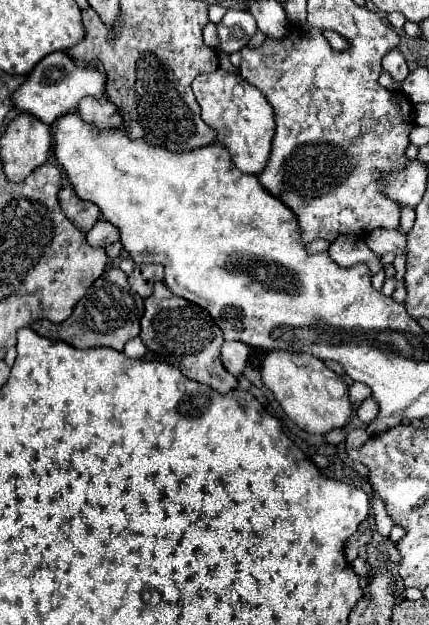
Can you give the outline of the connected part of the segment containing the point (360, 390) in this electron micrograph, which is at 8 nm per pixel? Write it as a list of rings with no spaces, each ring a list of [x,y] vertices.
[[[352,383],[350,385],[350,399],[352,399],[352,403],[362,403],[366,397],[370,397],[370,389],[364,383]]]

